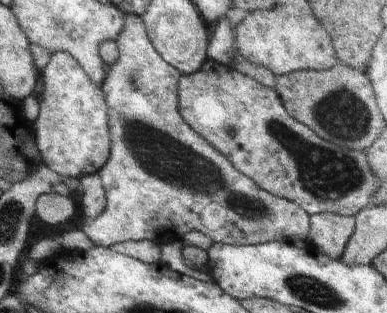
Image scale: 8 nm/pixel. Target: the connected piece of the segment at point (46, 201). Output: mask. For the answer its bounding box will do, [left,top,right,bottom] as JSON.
[36,194,77,227]

